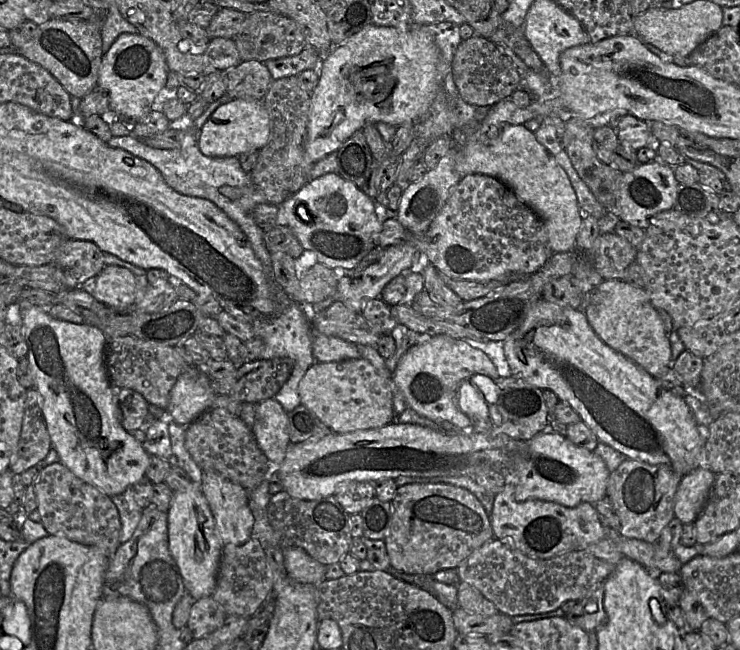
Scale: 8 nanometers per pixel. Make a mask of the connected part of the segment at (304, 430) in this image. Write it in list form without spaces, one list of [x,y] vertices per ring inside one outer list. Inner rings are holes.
[[[299,405],[288,413],[288,435],[291,444],[334,433],[306,406]]]

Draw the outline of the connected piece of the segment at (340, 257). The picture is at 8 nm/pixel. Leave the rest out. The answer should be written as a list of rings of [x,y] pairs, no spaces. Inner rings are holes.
[[[328,173],[316,179],[313,179],[306,183],[302,188],[300,188],[296,193],[289,196],[284,202],[279,205],[279,210],[277,213],[277,225],[289,228],[293,234],[297,237],[300,241],[303,248],[307,251],[311,251],[316,255],[317,262],[322,264],[330,269],[333,269],[336,274],[344,273],[348,270],[355,269],[360,261],[369,253],[371,252],[377,244],[377,236],[381,232],[383,228],[383,222],[379,220],[376,215],[375,207],[374,207],[374,200],[368,197],[361,188],[358,188],[354,183],[347,181],[340,177],[338,174],[335,173]],[[304,206],[309,215],[310,215],[310,222],[304,222],[300,216],[298,215],[298,207]]]

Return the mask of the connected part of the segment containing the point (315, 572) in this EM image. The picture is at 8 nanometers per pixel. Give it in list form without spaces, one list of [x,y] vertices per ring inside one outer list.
[[[283,548],[287,574],[292,581],[319,584],[325,580],[327,566],[311,557],[303,548]]]

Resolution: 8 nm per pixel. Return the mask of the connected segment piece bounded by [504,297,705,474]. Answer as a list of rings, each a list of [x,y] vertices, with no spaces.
[[[533,301],[518,329],[504,341],[504,353],[511,376],[521,378],[540,390],[551,390],[559,401],[569,404],[597,436],[626,458],[651,465],[667,464],[687,474],[705,464],[702,428],[680,395],[666,390],[637,364],[607,346],[593,331],[584,312],[545,301]]]

